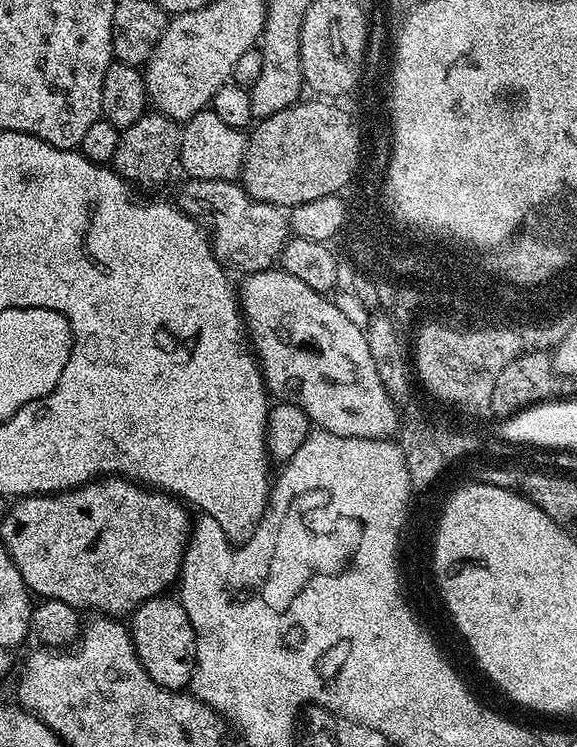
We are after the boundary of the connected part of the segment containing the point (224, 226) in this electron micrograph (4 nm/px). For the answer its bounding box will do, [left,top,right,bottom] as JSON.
[175,178,291,274]

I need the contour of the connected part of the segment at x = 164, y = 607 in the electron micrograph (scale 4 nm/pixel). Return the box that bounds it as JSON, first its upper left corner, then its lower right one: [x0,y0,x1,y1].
[130,595,198,690]

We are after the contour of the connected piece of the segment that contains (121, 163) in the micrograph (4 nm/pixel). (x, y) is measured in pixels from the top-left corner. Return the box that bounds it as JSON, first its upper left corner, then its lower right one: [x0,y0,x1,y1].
[110,110,181,188]

